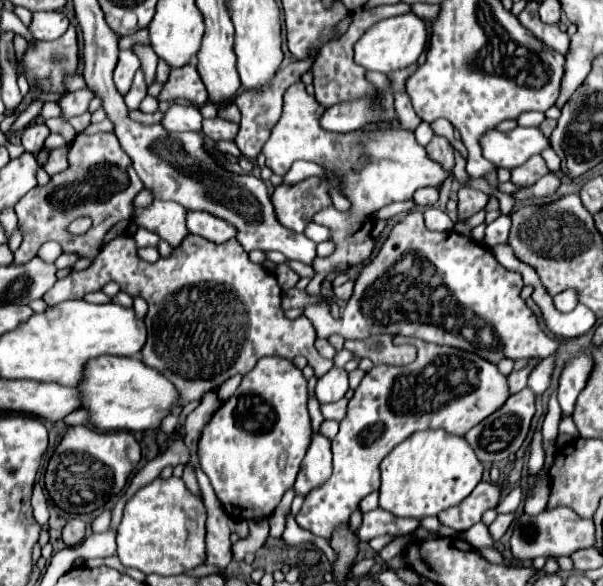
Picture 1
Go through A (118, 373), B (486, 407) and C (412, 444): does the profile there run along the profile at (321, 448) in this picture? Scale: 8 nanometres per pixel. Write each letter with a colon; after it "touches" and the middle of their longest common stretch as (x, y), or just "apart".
A: apart
B: touches (328, 477)
C: apart

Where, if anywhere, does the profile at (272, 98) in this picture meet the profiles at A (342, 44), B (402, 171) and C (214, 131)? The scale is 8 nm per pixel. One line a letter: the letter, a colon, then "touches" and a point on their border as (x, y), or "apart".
A: touches (314, 60)
B: touches (280, 115)
C: touches (237, 132)

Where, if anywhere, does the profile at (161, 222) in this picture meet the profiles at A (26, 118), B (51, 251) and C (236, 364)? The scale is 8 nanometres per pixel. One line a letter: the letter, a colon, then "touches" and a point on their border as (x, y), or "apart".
A: apart
B: apart
C: touches (181, 242)

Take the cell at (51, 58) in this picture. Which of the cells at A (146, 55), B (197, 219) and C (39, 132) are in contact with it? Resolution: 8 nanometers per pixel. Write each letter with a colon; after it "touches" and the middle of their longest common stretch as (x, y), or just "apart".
A: apart
B: apart
C: apart

